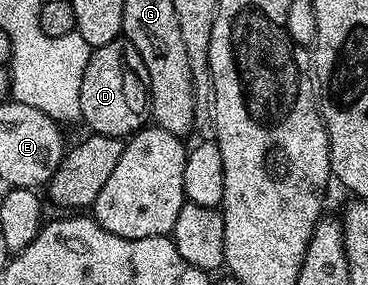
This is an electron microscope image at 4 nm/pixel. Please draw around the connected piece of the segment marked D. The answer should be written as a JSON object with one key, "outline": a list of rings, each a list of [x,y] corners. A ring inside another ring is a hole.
{"outline":[[[127,38],[106,42],[106,46],[92,49],[86,74],[82,74],[80,114],[98,136],[131,137],[145,127],[150,116],[148,75],[146,66]],[[145,119],[145,120],[144,120]]]}

